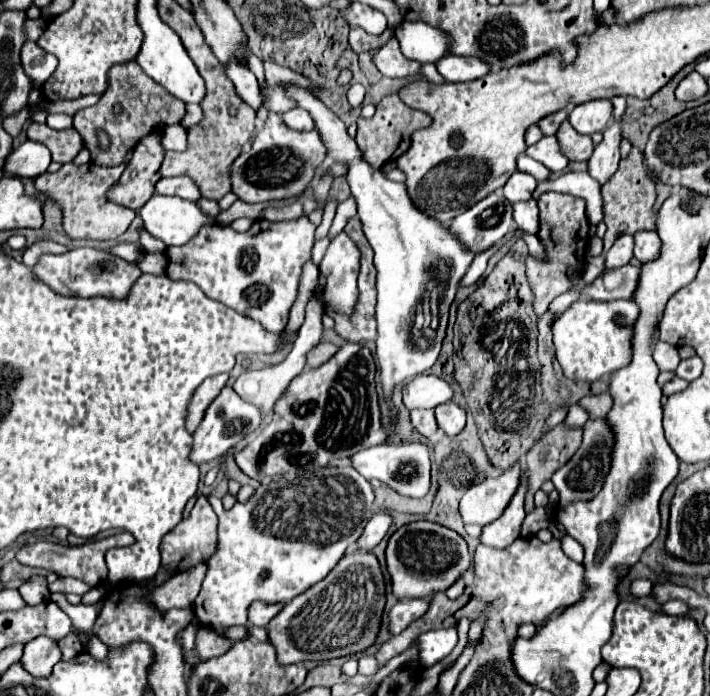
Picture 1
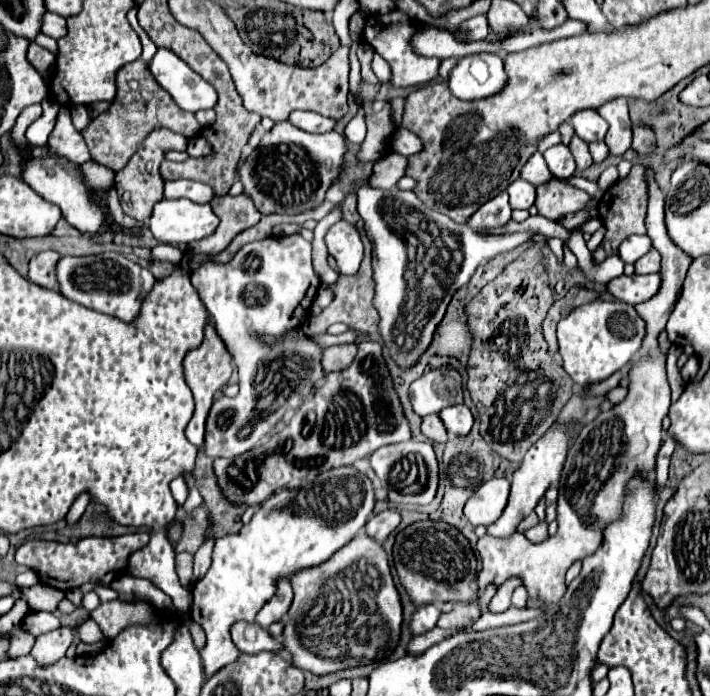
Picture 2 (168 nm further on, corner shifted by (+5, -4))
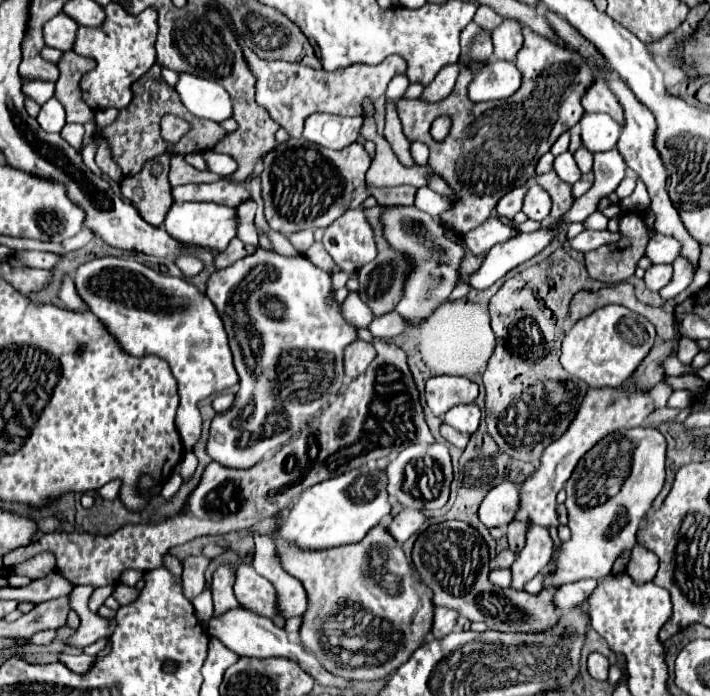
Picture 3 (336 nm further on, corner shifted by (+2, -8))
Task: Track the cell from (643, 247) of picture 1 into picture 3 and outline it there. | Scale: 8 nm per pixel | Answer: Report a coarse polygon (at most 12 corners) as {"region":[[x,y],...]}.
{"region":[[653,264],[643,280],[657,292],[671,280],[671,264]]}

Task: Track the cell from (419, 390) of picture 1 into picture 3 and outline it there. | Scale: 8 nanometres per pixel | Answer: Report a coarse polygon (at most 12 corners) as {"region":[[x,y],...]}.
{"region":[[433,376],[425,400],[435,416],[477,398],[463,376]]}

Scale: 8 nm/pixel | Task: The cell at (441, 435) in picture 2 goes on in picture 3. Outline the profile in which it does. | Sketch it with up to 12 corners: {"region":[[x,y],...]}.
{"region":[[447,424],[439,432],[449,444],[461,448],[467,446],[469,436],[457,432]]}

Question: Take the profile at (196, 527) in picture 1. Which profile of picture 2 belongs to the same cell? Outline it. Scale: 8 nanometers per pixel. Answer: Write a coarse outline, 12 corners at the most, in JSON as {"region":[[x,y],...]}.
{"region":[[196,484],[188,486],[184,508],[194,510],[202,504]]}

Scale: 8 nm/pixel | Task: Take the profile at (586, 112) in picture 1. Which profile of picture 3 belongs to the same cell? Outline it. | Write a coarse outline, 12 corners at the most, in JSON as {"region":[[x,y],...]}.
{"region":[[585,114],[581,140],[591,152],[617,146],[619,124],[607,114]]}

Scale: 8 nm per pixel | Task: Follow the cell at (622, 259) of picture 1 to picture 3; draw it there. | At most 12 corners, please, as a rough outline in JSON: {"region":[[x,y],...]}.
{"region":[[655,234],[645,248],[653,264],[671,264],[679,242]]}

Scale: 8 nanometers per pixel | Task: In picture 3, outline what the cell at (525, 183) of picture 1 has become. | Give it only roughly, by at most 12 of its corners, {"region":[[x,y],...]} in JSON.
{"region":[[531,182],[523,198],[523,212],[531,220],[545,220],[551,198]]}

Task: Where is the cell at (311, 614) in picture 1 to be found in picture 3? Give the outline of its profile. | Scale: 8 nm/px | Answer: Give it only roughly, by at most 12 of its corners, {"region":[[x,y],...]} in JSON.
{"region":[[383,526],[275,544],[307,592],[301,644],[381,680],[431,630],[431,590]]}

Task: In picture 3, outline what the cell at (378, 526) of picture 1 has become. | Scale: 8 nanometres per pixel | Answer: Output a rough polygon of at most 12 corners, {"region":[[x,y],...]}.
{"region":[[403,510],[387,524],[399,544],[421,528],[419,510]]}

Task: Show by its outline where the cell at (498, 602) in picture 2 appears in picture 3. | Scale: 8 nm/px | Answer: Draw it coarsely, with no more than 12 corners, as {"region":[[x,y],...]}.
{"region":[[543,526],[511,566],[511,588],[523,590],[549,562],[553,538]]}

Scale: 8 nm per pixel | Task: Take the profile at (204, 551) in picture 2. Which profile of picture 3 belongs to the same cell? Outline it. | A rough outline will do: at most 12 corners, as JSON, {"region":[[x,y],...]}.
{"region":[[211,590],[203,592],[193,600],[197,618],[209,622],[213,616]]}

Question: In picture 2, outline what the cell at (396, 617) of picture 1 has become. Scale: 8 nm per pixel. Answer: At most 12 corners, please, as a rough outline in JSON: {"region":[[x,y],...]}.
{"region":[[434,604],[420,606],[410,622],[412,634],[432,630],[442,610]]}

